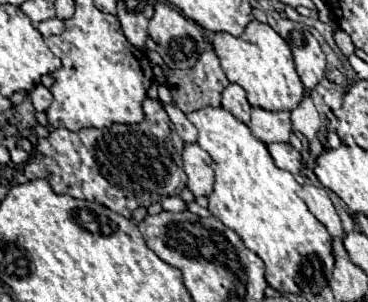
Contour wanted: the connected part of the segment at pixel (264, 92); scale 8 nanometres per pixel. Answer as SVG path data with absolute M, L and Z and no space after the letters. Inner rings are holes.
M251 20L241 36L231 36L227 32L215 32L213 48L219 56L221 68L229 82L239 84L247 92L251 106L265 110L285 110L291 112L305 96L305 88L295 72L293 56L289 44L269 26L257 20Z

